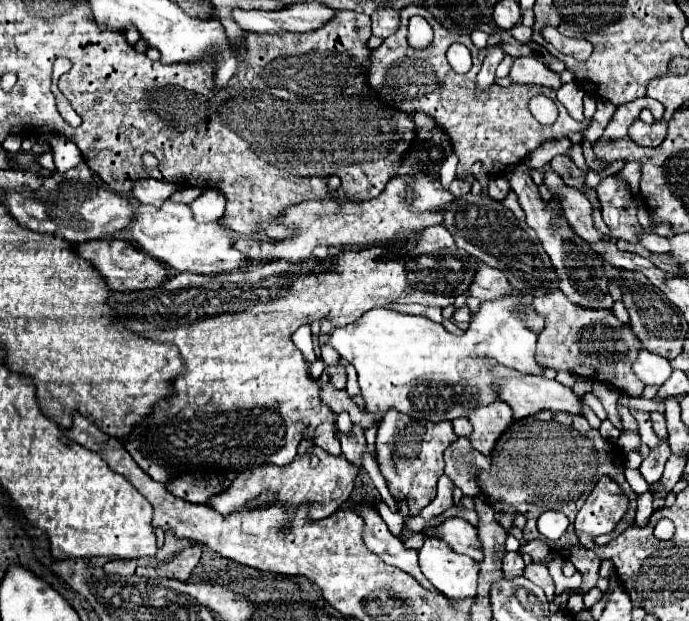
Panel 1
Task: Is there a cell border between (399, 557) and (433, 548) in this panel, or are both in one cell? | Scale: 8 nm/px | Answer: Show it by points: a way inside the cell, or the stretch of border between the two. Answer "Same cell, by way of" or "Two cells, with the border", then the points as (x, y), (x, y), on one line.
Two cells, with the border (418, 552), (422, 573), (437, 589), (437, 592)

